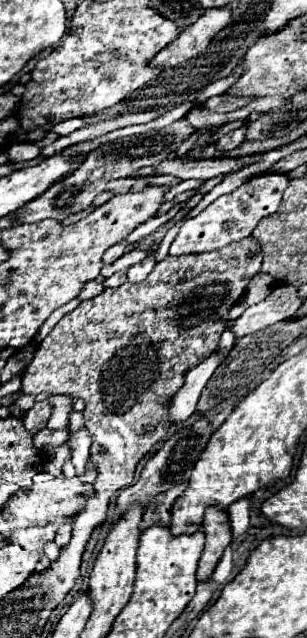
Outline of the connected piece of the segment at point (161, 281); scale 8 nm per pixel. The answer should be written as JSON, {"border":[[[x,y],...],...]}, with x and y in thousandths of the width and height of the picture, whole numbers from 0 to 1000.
{"border":[[[795,371],[795,378],[769,378],[743,384],[743,390],[710,390],[691,397],[599,403],[547,400],[534,409],[508,412],[502,425],[469,440],[397,444],[384,453],[339,453],[326,462],[267,472],[241,487],[208,494],[163,525],[124,541],[111,563],[78,578],[72,613],[85,619],[124,619],[137,613],[182,616],[182,610],[202,610],[215,619],[274,625],[280,638],[267,647],[280,657],[280,676],[300,685],[293,723],[313,735],[306,776],[287,779],[274,798],[248,804],[228,851],[195,861],[195,873],[169,879],[156,892],[117,898],[143,904],[143,955],[130,955],[130,973],[156,973],[176,951],[241,920],[261,901],[254,895],[274,857],[306,826],[345,813],[358,779],[371,779],[397,763],[430,760],[450,723],[502,701],[508,691],[541,682],[541,672],[554,669],[547,635],[560,616],[586,610],[606,585],[625,575],[664,566],[664,560],[691,556],[717,525],[736,516],[749,481],[795,459],[808,440],[847,425],[847,415],[853,393],[827,371]]]}

